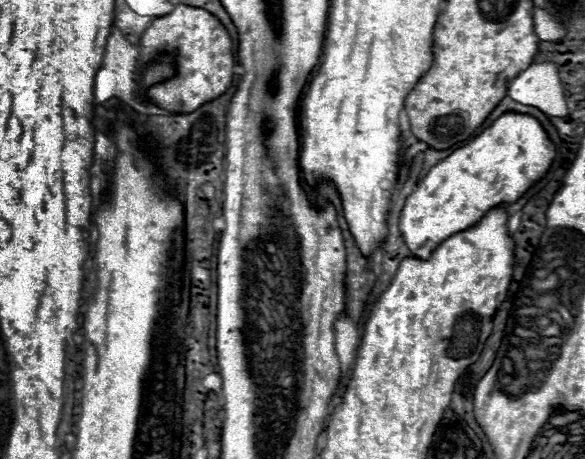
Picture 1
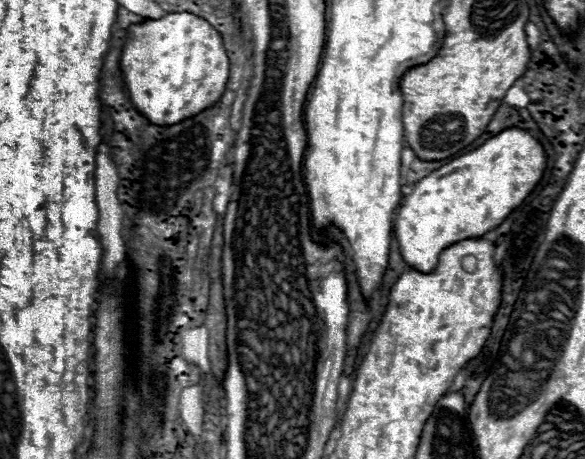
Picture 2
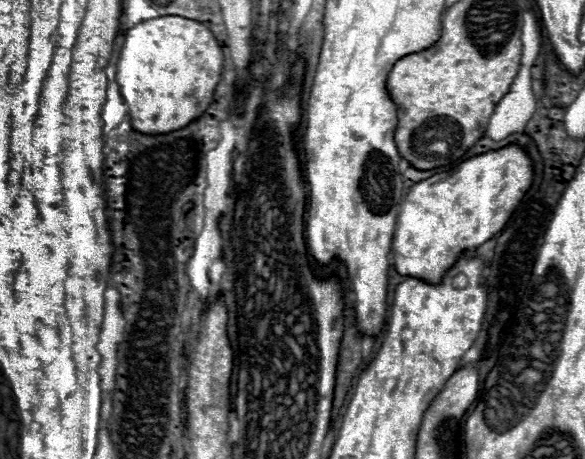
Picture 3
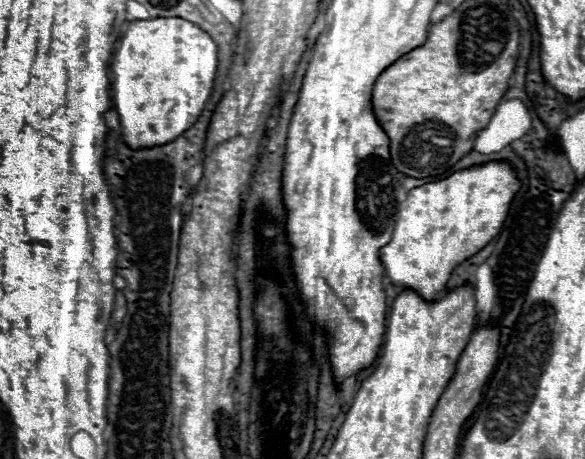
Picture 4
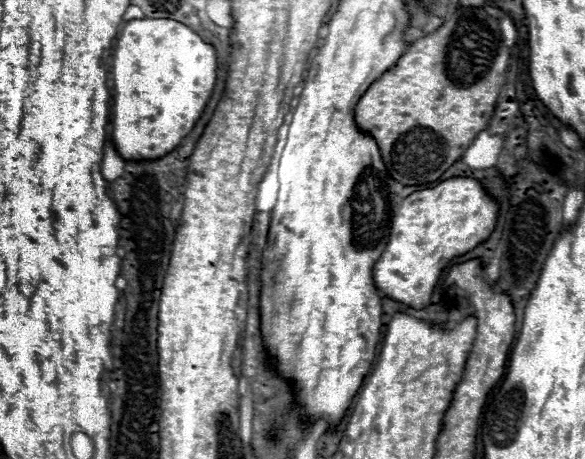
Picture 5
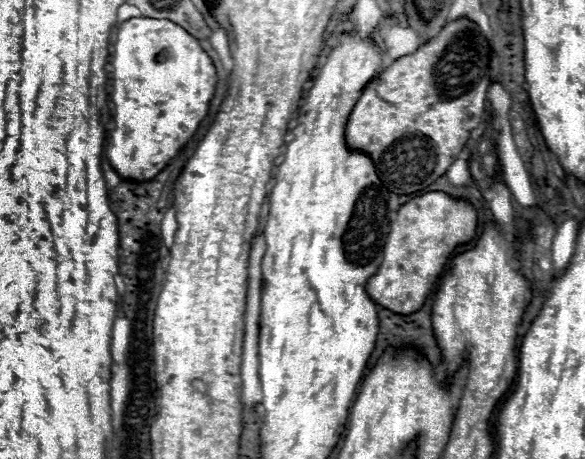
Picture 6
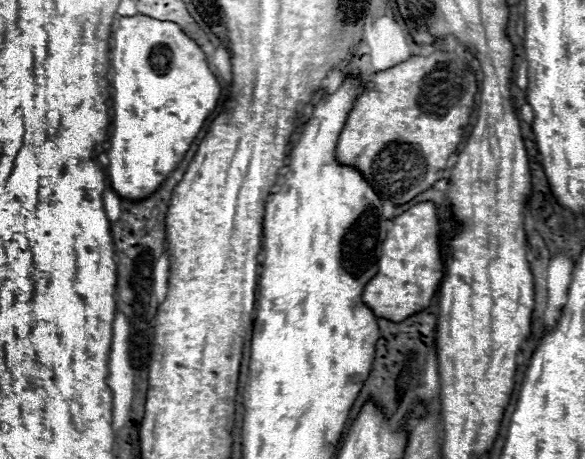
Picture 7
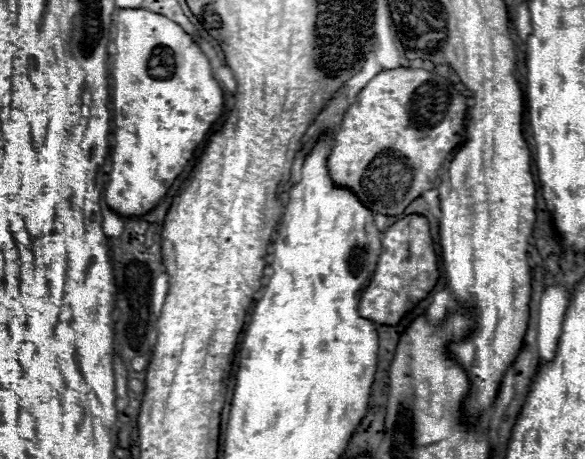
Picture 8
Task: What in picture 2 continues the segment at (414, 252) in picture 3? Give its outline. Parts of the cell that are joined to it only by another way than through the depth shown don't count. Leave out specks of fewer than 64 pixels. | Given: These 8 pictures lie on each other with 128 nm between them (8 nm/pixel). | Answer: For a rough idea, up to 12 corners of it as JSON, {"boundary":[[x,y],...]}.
{"boundary":[[506,128],[412,186],[394,220],[406,264],[432,272],[494,230],[546,170]]}

